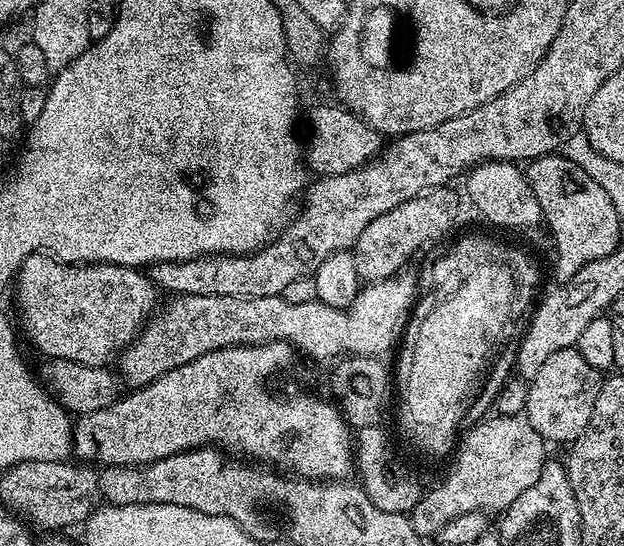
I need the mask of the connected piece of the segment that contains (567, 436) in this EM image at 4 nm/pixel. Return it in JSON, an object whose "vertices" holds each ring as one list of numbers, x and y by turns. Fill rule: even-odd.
{"vertices":[[578,348,556,351,556,355,548,355,544,367,540,367,540,371,529,378,528,403,524,416,543,441,573,442,588,419,592,419,592,407,603,380,603,374,596,367,584,363,584,355,580,355]]}

